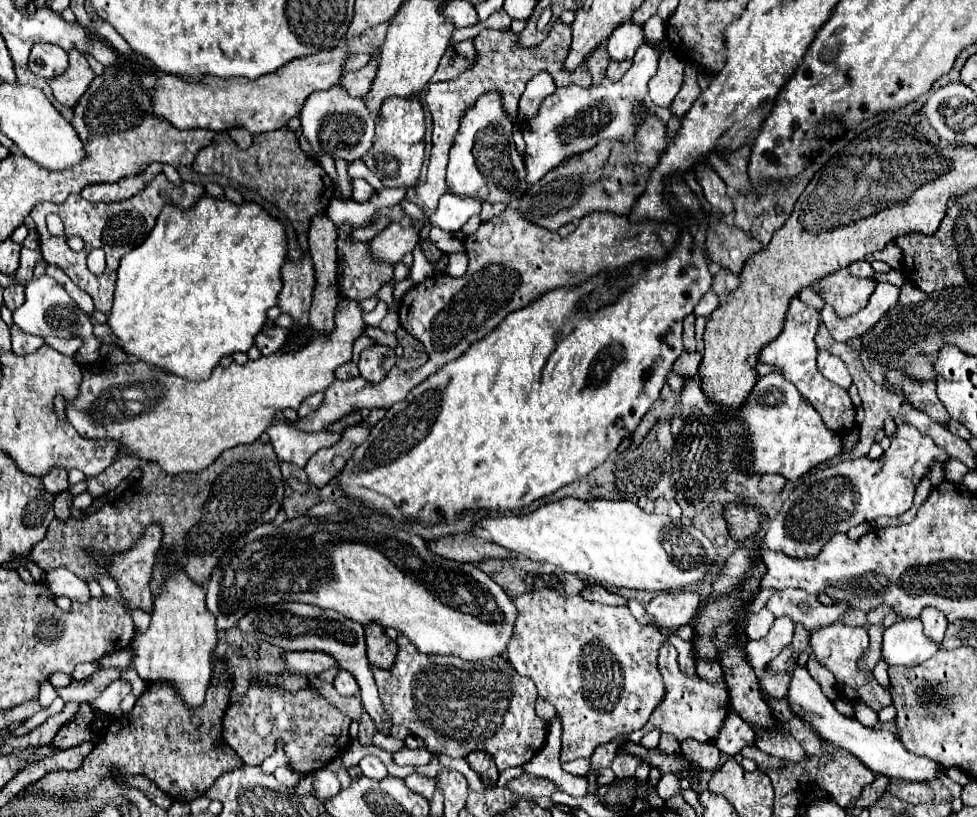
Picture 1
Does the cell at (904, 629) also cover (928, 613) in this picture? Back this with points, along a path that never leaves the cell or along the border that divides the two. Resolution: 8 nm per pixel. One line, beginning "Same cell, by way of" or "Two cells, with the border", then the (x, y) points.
Two cells, with the border (920, 619), (923, 623), (923, 630), (925, 636), (928, 636), (929, 640), (932, 640), (933, 642), (940, 643)

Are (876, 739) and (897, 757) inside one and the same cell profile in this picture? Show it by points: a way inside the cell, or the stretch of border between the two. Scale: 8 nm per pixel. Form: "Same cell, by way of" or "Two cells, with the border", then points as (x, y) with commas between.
Same cell, by way of (888, 749)

